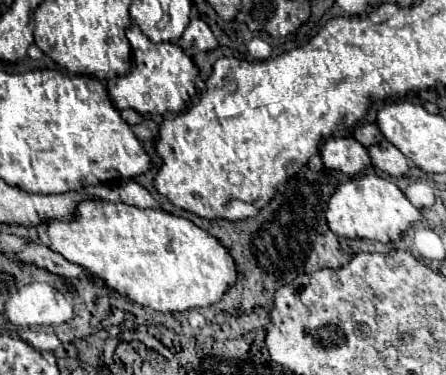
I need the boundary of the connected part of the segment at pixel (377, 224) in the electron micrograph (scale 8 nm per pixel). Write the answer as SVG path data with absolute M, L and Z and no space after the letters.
M362 173L340 183L326 209L326 221L336 235L348 239L372 239L380 243L400 241L404 231L420 219L420 209L416 209L392 181L378 177L376 173Z

